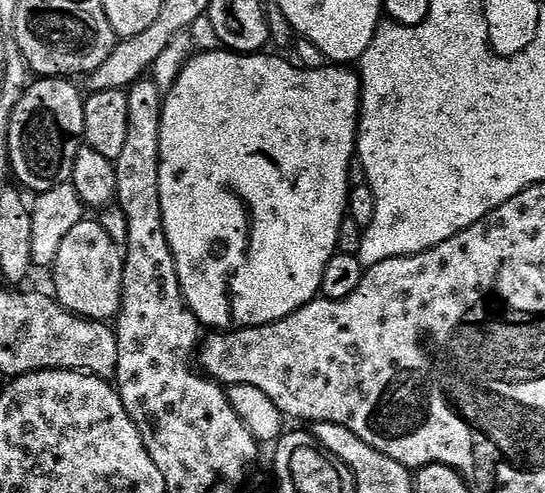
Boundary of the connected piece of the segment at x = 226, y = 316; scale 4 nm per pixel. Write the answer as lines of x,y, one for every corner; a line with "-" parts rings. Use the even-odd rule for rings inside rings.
216,48
210,54
193,58
167,90
161,108
163,137
159,140
159,200
163,208
163,228
175,260
181,291
189,310
202,327
213,332
230,328
266,326
291,316
321,294
323,268
338,253
339,228
347,220
349,208
349,169
354,169
357,152
357,119
361,116
361,79
352,69
329,64
320,70
307,70
292,61
272,58
269,52
234,54

